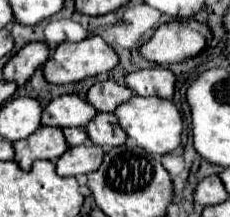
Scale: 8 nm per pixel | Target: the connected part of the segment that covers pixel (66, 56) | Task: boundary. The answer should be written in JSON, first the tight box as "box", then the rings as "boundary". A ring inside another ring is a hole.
{"box":[43,35,119,85],"boundary":[[[91,35],[79,43],[61,43],[43,73],[49,83],[65,85],[107,73],[117,63],[119,55],[99,35]]]}

